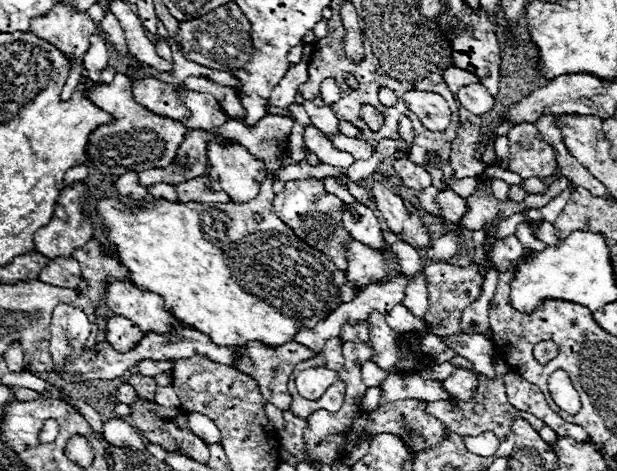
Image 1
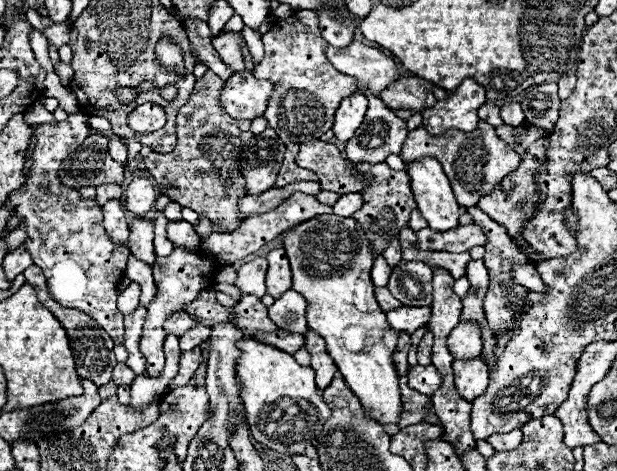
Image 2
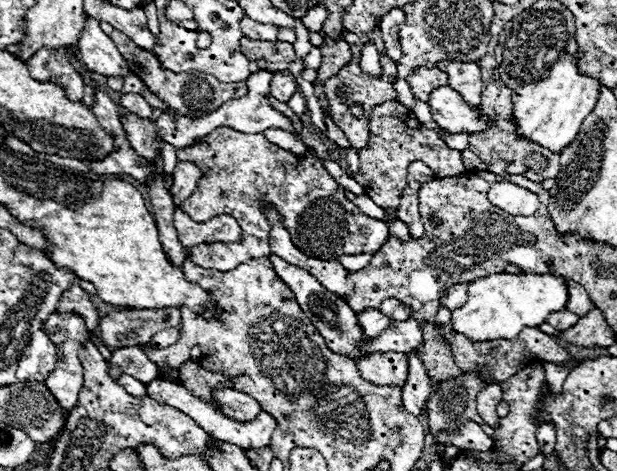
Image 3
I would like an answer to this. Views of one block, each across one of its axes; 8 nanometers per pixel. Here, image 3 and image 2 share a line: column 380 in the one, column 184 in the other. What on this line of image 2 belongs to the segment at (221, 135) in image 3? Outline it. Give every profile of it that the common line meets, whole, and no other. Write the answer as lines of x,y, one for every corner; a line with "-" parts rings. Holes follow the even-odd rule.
184,220
168,224
168,240
174,242
176,246
182,246
188,250
198,250
198,246
200,246
200,238
198,238
194,226

